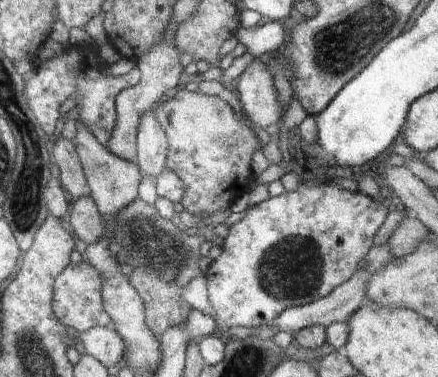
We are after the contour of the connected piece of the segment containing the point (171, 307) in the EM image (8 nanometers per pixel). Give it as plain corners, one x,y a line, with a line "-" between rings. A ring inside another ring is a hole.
89,195
72,201
69,212
73,233
81,241
97,243
107,235
115,247
125,245
132,250
125,260
125,263
133,264
128,280
142,297
145,323
154,336
160,337
168,328
183,323
193,308
181,298
181,293
192,279
202,274
199,247
205,241
205,229
196,236
189,236
171,220
161,217
154,205
147,205
139,199
135,199
117,215
103,217

